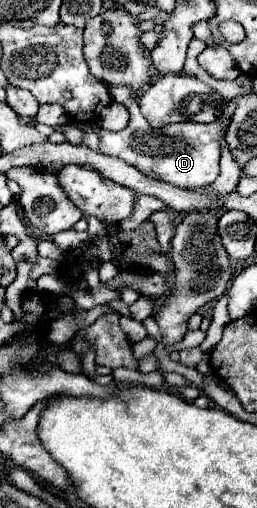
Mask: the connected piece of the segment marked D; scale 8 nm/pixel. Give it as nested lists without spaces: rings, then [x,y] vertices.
[[[128,85],[112,87],[110,89],[114,101],[126,103],[126,109],[130,111],[130,123],[122,131],[100,131],[100,151],[104,155],[112,155],[118,159],[124,159],[128,165],[134,165],[138,171],[142,171],[148,177],[172,183],[182,189],[200,189],[208,183],[212,183],[218,175],[218,161],[220,161],[220,123],[172,123],[160,131],[150,127],[144,119],[144,115],[138,109],[138,99],[134,97],[134,91],[128,89]]]

